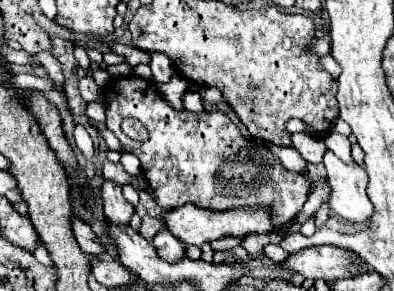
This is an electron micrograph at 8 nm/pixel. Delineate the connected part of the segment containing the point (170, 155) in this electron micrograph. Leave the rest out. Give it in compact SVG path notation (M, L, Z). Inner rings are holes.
M110 78L110 82L104 86L104 102L106 102L106 126L112 130L120 144L122 152L130 152L140 158L140 166L144 172L144 178L154 194L154 200L158 206L182 206L182 204L194 204L198 208L206 210L230 210L230 208L258 208L268 206L272 210L275 230L283 227L296 218L300 208L304 206L308 194L310 194L310 178L306 174L290 172L282 166L278 156L270 152L270 148L260 142L254 142L250 138L244 138L238 126L222 112L218 110L204 110L204 112L188 112L188 110L174 110L168 106L168 102L160 96L156 90L156 84L152 80L144 78ZM122 116L134 116L138 118L150 134L148 142L134 142L132 138L124 136L120 122Z

